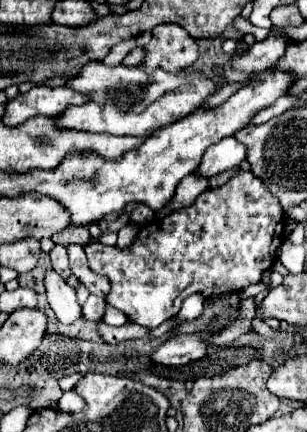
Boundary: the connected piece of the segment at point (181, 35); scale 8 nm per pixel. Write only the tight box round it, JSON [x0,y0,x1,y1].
[142,23,198,75]

